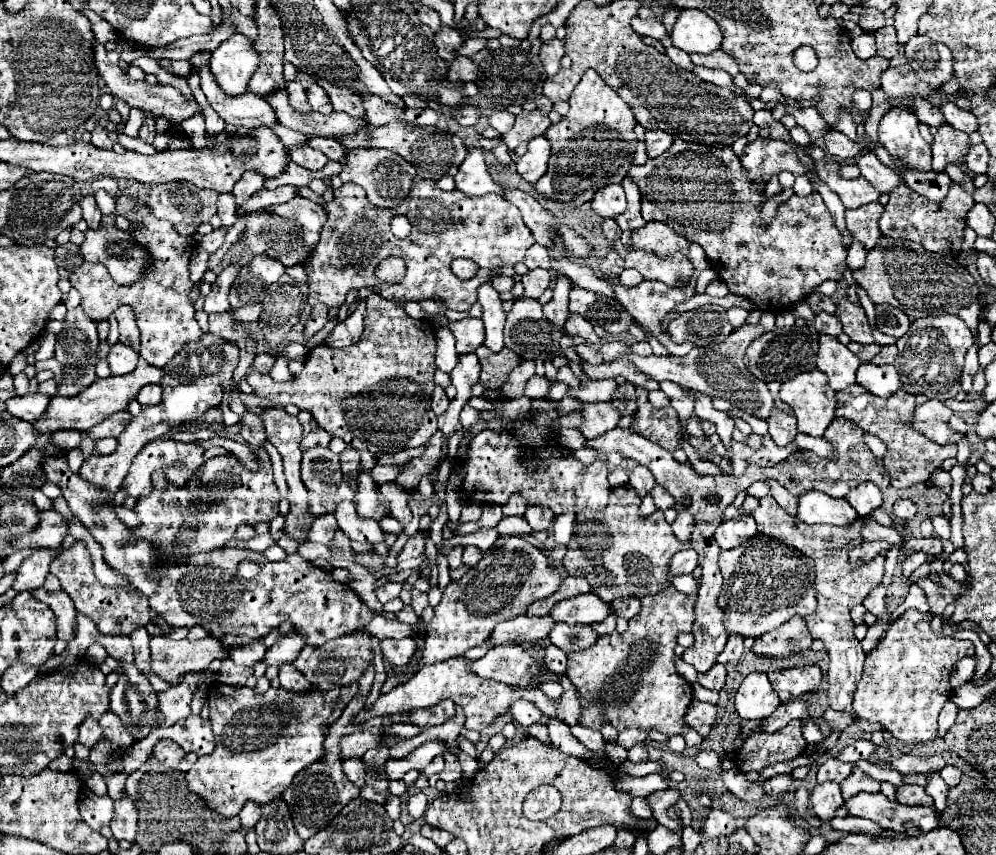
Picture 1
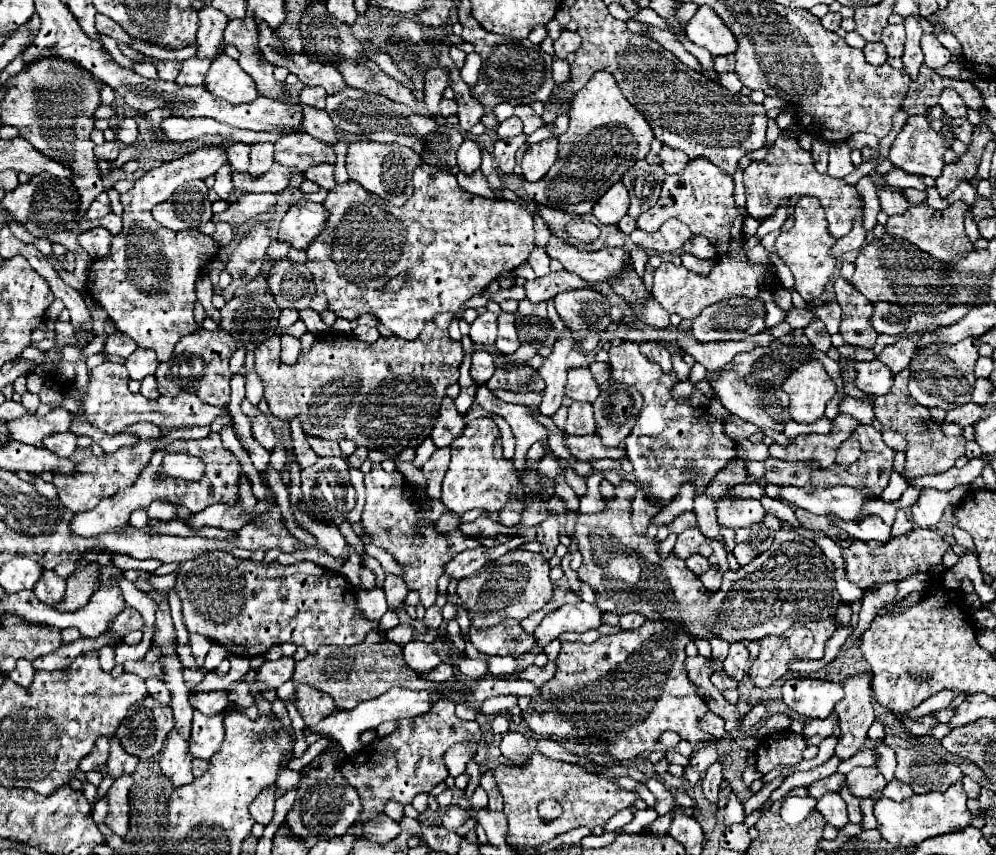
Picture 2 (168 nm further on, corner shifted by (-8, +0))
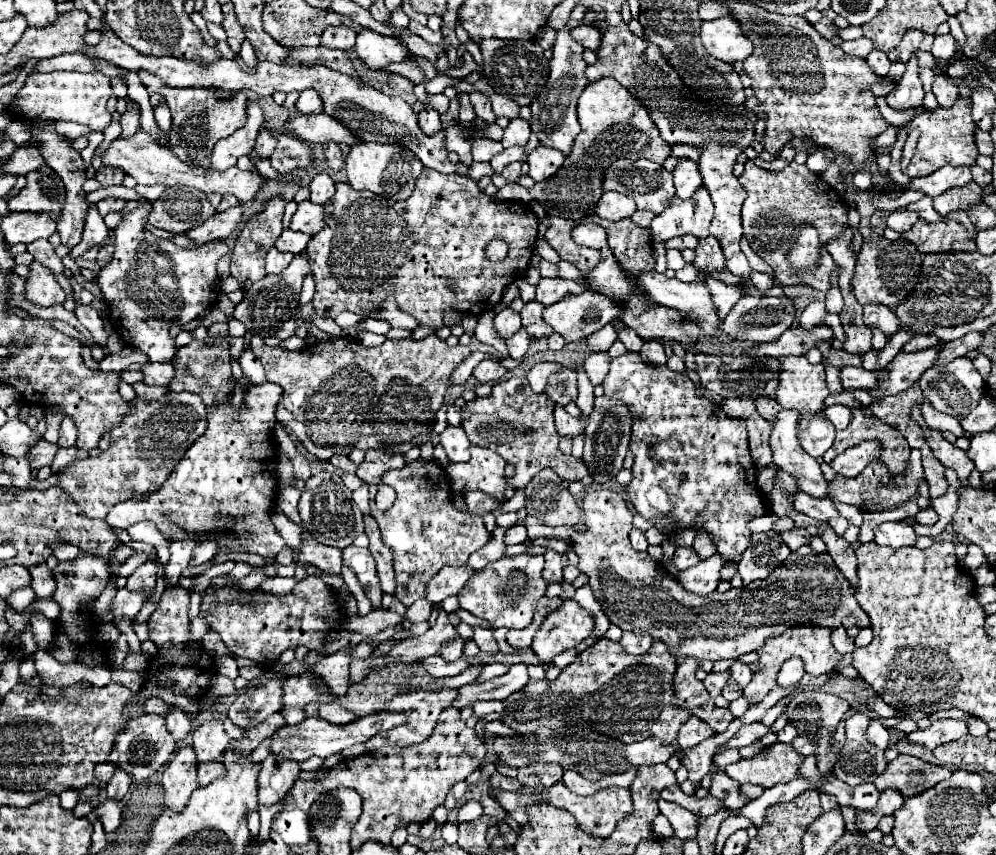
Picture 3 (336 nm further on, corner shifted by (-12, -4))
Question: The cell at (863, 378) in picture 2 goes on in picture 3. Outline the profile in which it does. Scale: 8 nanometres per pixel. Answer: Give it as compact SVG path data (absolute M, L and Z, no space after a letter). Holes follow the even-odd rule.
M841 367L841 383L845 389L861 387L861 389L875 389L879 387L879 379L875 371L867 371L863 367Z

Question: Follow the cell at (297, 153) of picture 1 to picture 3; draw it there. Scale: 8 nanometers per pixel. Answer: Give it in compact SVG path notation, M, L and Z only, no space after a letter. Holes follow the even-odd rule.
M319 173L311 181L309 189L311 189L311 203L323 205L323 203L327 203L335 195L335 181L327 173Z

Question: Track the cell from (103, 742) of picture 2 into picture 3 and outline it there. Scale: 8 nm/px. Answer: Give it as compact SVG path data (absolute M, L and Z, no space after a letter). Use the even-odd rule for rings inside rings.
M99 763L99 767L95 767L95 777L101 783L107 783L111 779L113 771L115 771L115 765L111 765L111 763Z

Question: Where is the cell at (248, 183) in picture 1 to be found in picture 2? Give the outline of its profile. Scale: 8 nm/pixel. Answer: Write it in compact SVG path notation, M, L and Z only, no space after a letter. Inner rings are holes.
M253 143L249 153L249 175L261 177L273 165L273 143Z

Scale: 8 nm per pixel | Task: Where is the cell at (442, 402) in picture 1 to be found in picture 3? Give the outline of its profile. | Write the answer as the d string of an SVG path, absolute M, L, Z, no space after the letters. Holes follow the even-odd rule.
M447 425L441 433L439 433L439 443L443 445L449 461L457 463L457 461L467 461L469 459L469 439L463 431L461 425L453 427L453 425Z

